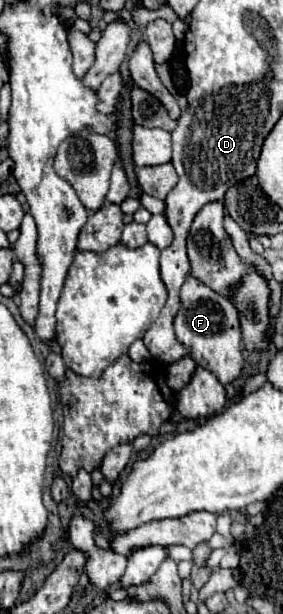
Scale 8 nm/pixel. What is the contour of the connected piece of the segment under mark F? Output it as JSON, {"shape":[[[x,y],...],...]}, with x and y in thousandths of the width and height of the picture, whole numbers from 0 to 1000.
{"shape":[[[675,446],[654,453],[640,466],[640,498],[611,518],[618,547],[661,567],[661,580],[675,580],[696,596],[753,606],[781,625],[809,625],[845,616],[859,603],[859,580],[852,580],[852,534],[845,534],[845,511],[823,492],[802,482],[753,476],[710,456],[682,453]]]}

